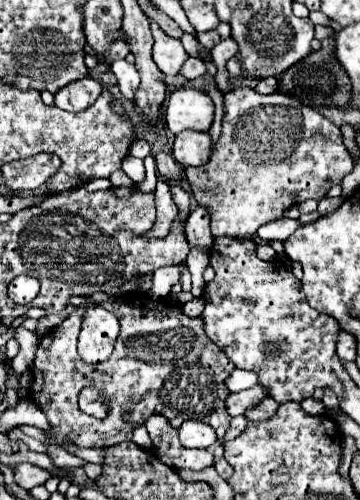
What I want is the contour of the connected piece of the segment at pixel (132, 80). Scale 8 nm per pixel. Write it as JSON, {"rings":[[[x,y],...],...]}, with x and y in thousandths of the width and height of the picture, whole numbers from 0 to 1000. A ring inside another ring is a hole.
{"rings":[[[331,118],[319,126],[308,126],[308,142],[319,146],[325,162],[331,162],[331,186],[353,198],[369,202],[369,190],[386,174],[386,146],[375,138],[375,130],[353,126],[347,118]]]}

